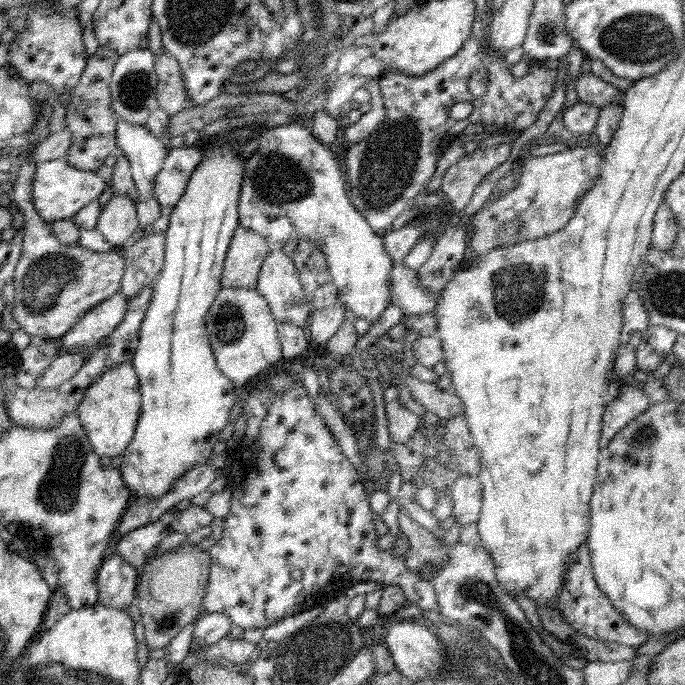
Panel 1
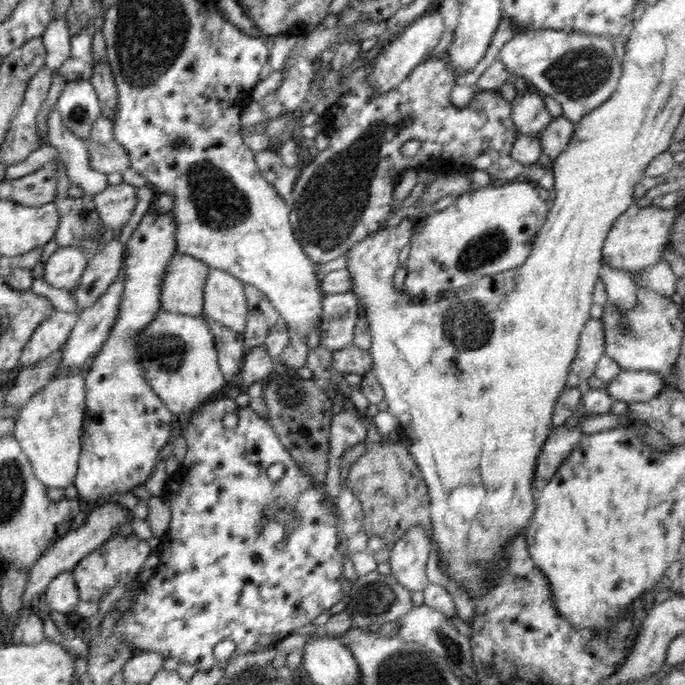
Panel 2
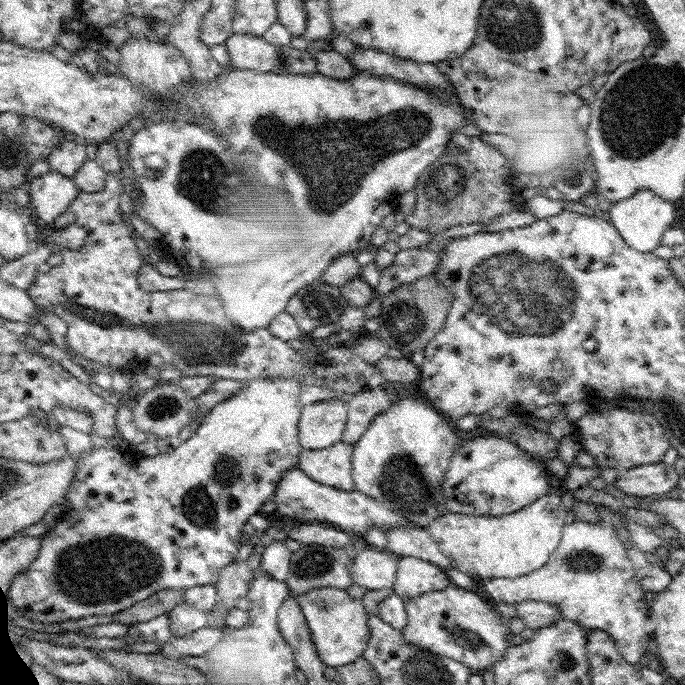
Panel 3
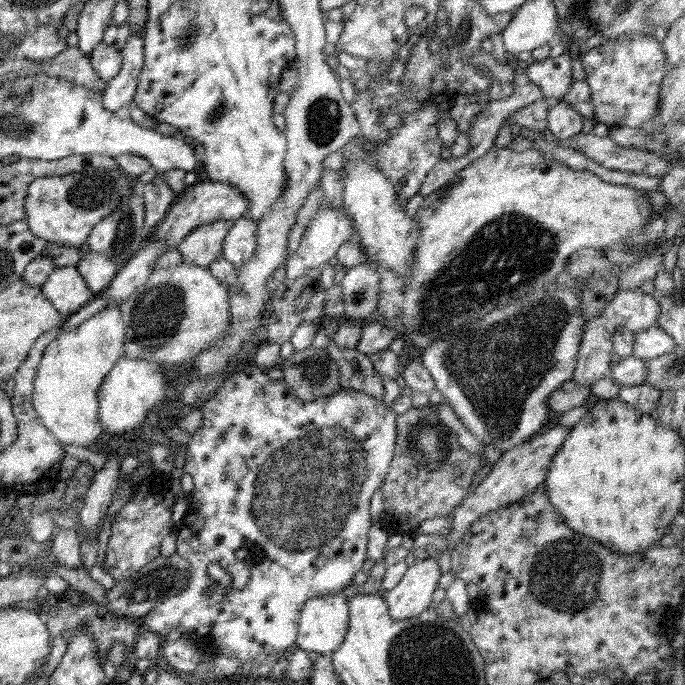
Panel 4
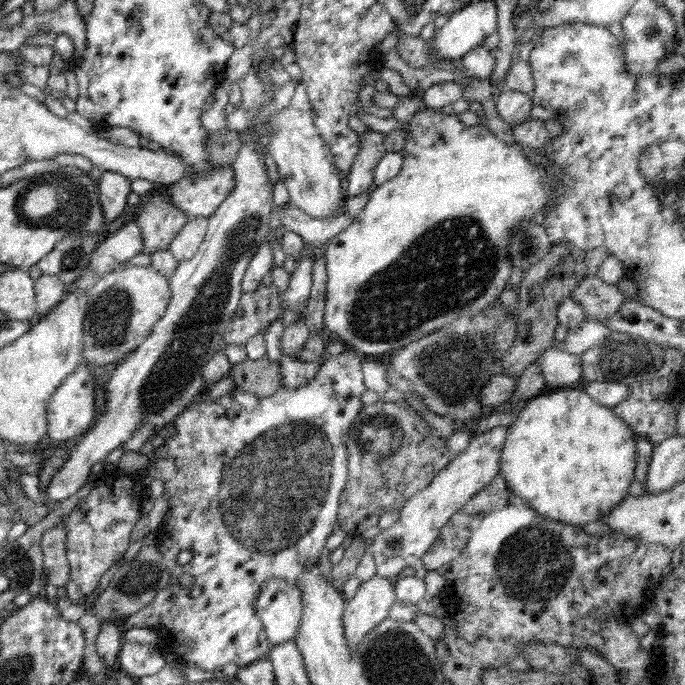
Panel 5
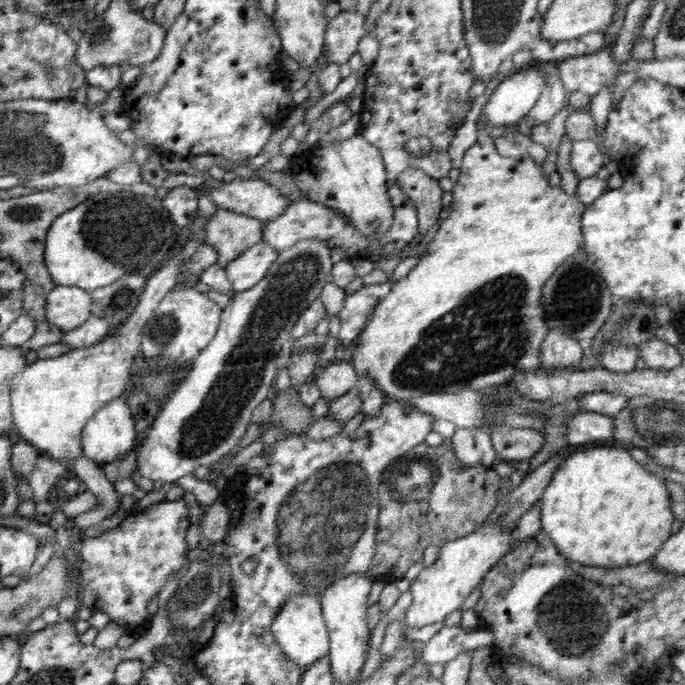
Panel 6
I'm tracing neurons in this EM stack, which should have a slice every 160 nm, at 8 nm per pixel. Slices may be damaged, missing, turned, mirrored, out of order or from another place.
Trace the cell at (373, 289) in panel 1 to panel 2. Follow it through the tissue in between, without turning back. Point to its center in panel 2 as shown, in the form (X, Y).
(183, 81)

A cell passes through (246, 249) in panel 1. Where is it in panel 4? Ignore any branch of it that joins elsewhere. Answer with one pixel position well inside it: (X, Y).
(204, 246)

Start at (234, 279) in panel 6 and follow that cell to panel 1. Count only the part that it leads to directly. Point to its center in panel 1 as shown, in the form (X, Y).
(279, 282)

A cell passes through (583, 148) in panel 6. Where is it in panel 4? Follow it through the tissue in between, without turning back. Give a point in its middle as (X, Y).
(564, 122)

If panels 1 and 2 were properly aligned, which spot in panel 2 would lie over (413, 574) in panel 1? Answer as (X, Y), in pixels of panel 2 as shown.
(359, 608)

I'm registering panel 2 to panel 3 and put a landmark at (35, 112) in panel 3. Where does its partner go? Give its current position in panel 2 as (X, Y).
(605, 111)

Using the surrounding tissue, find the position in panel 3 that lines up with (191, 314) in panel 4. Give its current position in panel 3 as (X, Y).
(395, 462)

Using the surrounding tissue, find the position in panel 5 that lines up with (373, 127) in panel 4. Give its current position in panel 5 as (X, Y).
(322, 127)

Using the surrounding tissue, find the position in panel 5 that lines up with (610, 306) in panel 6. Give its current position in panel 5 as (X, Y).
(551, 246)

